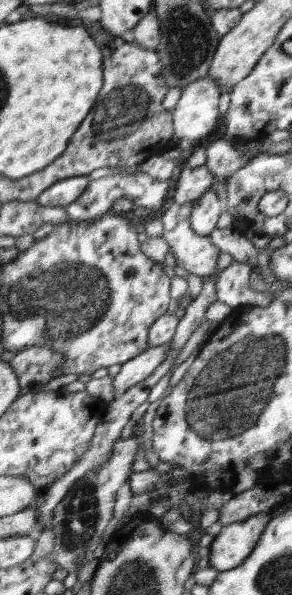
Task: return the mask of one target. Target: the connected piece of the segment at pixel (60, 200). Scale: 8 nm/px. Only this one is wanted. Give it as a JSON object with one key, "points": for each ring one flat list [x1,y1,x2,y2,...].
{"points":[[85,175,65,178,63,181,55,182,55,185,52,185,50,189,43,191,36,201,41,206,65,207,85,193,89,182,91,181]]}

